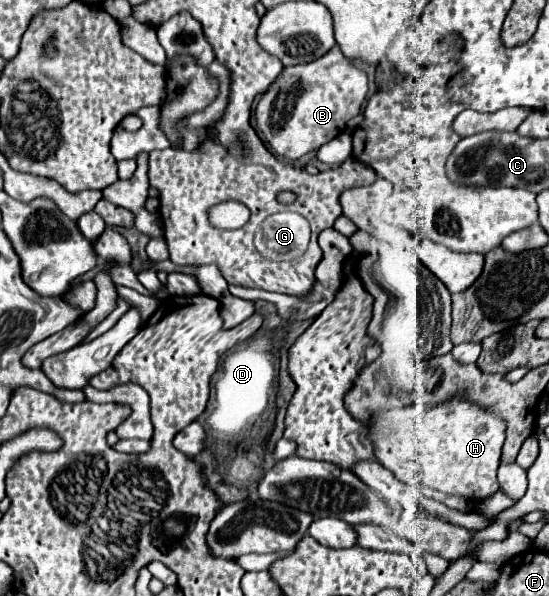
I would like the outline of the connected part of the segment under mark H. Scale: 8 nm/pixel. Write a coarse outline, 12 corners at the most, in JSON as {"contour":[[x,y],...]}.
{"contour":[[460,400],[386,412],[376,458],[426,496],[498,490],[506,424]]}

